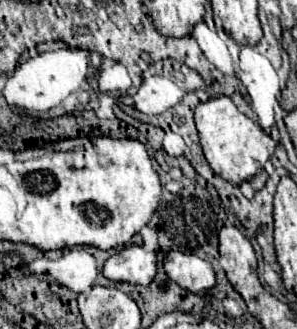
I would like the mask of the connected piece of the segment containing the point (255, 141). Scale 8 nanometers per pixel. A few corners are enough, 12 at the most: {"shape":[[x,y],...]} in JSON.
{"shape":[[229,97],[199,103],[205,159],[229,183],[249,181],[275,141]]}

